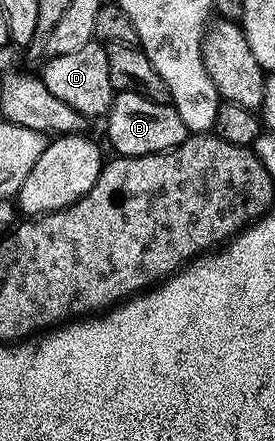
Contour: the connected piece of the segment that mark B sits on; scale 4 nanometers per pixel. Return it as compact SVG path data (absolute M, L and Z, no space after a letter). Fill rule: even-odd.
M118 92L114 95L113 104L104 117L105 132L109 135L109 144L119 156L146 156L159 154L179 146L186 136L190 135L183 118L172 106L172 103L160 104L134 92Z

